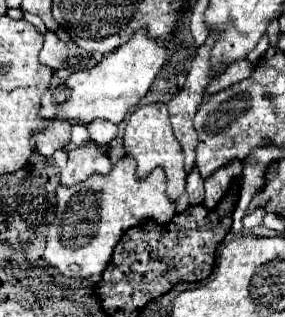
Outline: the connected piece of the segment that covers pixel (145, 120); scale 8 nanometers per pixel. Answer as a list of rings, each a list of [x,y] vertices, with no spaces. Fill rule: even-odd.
[[[160,102],[138,106],[130,116],[124,130],[124,148],[130,158],[136,160],[136,178],[144,180],[154,168],[162,168],[166,172],[166,196],[170,202],[176,202],[184,194],[186,174],[184,174],[184,158],[180,154],[180,144],[172,134],[172,126],[168,122],[168,108]]]

